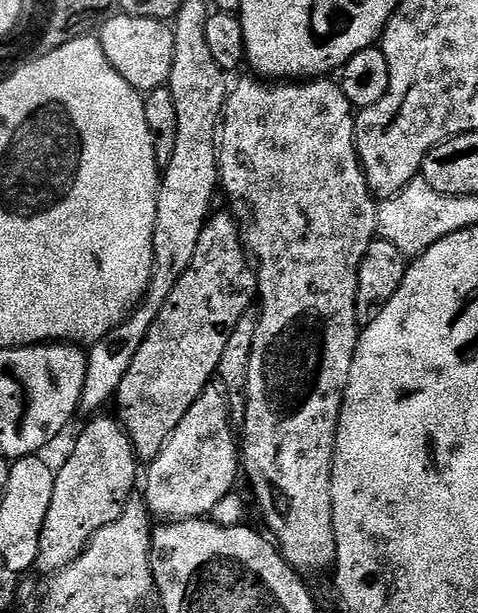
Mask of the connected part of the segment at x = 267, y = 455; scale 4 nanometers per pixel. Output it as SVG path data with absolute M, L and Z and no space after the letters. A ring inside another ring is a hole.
M255 77L252 78L244 78L237 86L235 83L235 85L229 89L228 98L224 101L224 113L218 127L218 161L220 163L219 185L222 187L223 193L225 190L225 192L228 193L229 200L236 205L237 211L235 210L235 213L242 219L242 237L249 255L251 255L253 259L260 258L260 266L258 262L258 269L256 270L256 280L258 283L258 298L259 302L261 302L260 306L258 302L258 317L256 319L256 331L254 332L254 348L250 352L248 403L246 404L246 416L244 417L244 424L242 427L242 470L245 475L248 473L248 482L252 485L252 494L256 497L256 506L260 509L260 514L264 517L265 524L268 525L269 531L267 530L267 533L278 543L284 559L290 563L292 569L299 572L301 575L309 576L308 574L320 574L323 570L331 571L336 564L336 537L334 536L334 520L332 519L332 461L336 455L336 433L338 432L338 424L340 423L340 413L344 407L344 393L346 392L348 381L350 380L350 368L352 367L352 361L356 355L356 344L360 341L360 330L358 329L358 323L356 321L358 268L366 256L366 248L370 248L370 244L377 237L376 207L378 205L378 199L368 186L368 181L364 175L364 169L360 163L360 157L356 151L356 119L354 117L354 107L350 104L350 100L346 100L346 96L342 92L340 85L335 81L329 80L327 77L317 78L315 80L257 80Z

